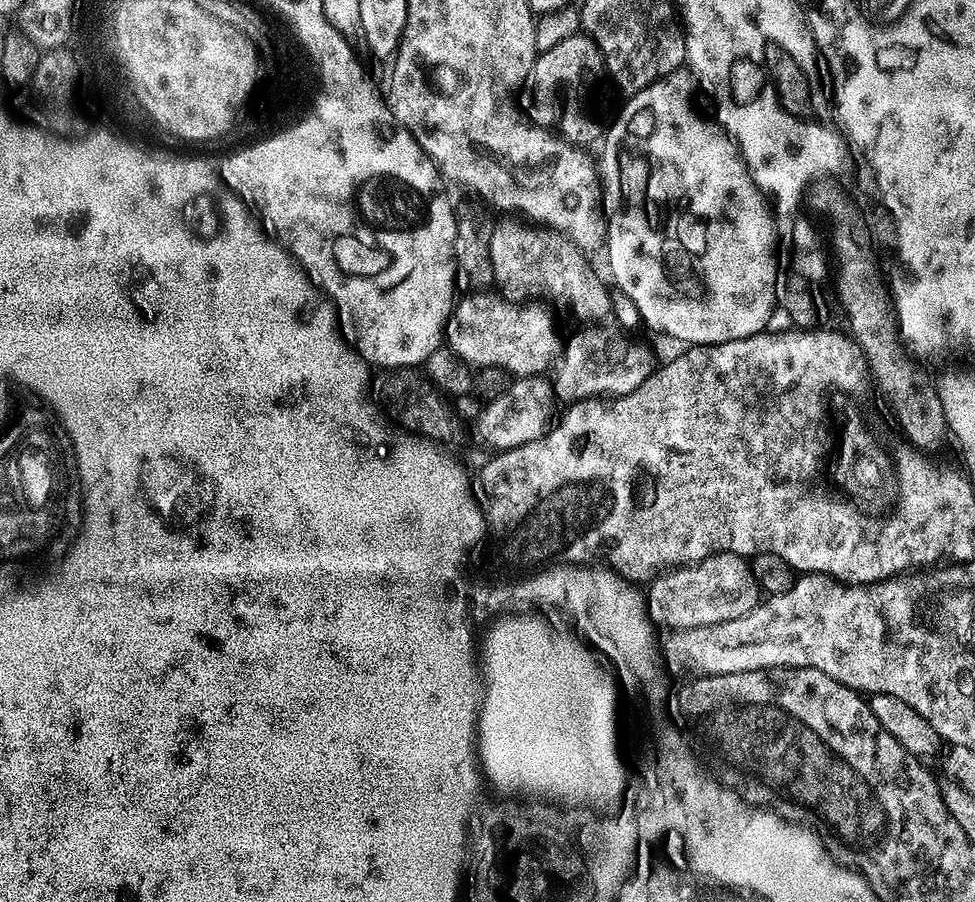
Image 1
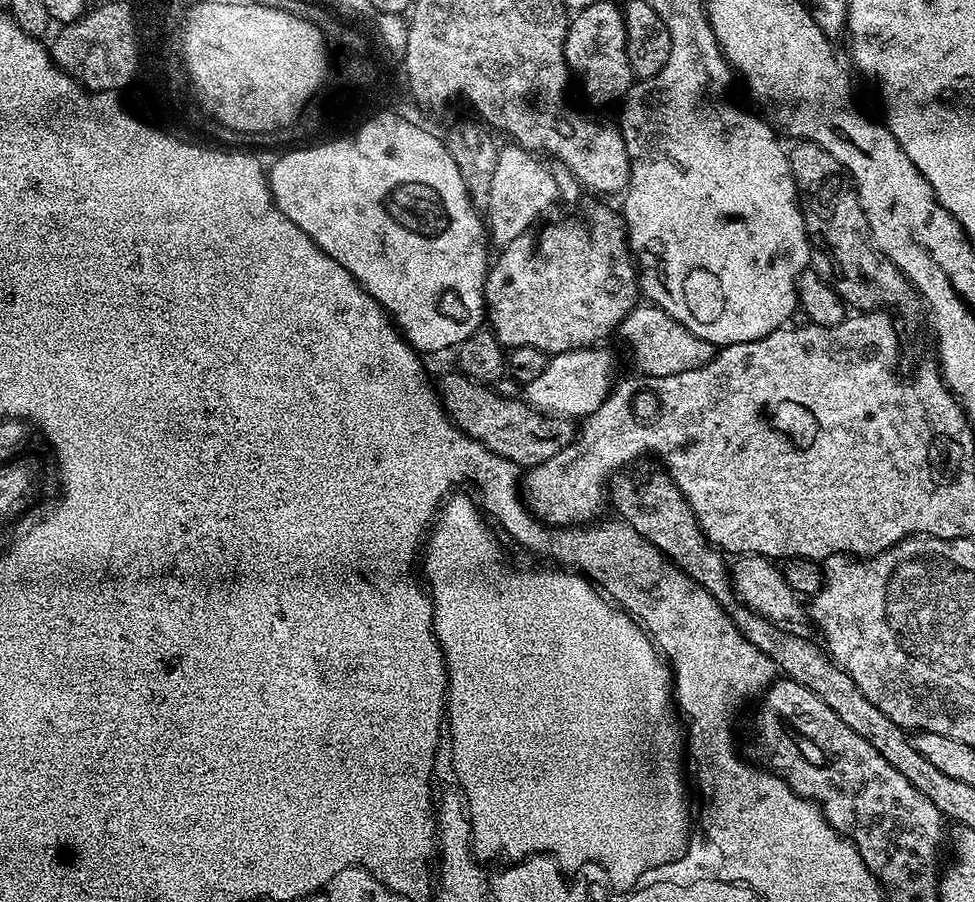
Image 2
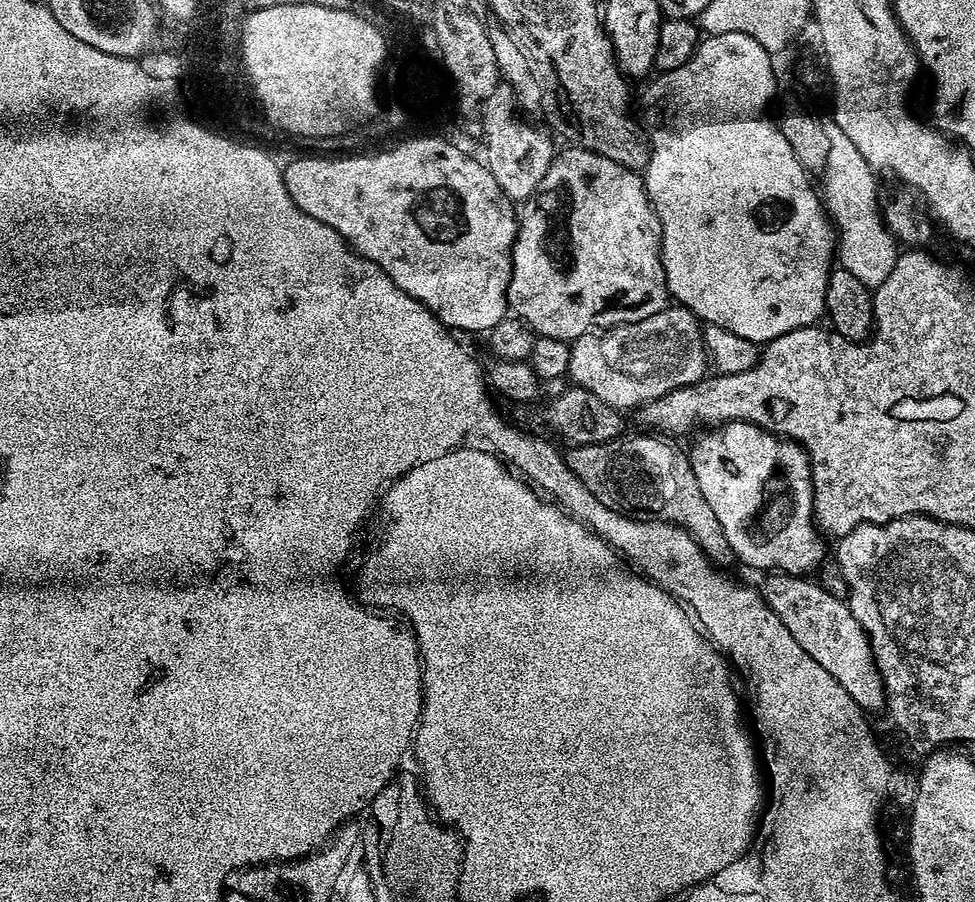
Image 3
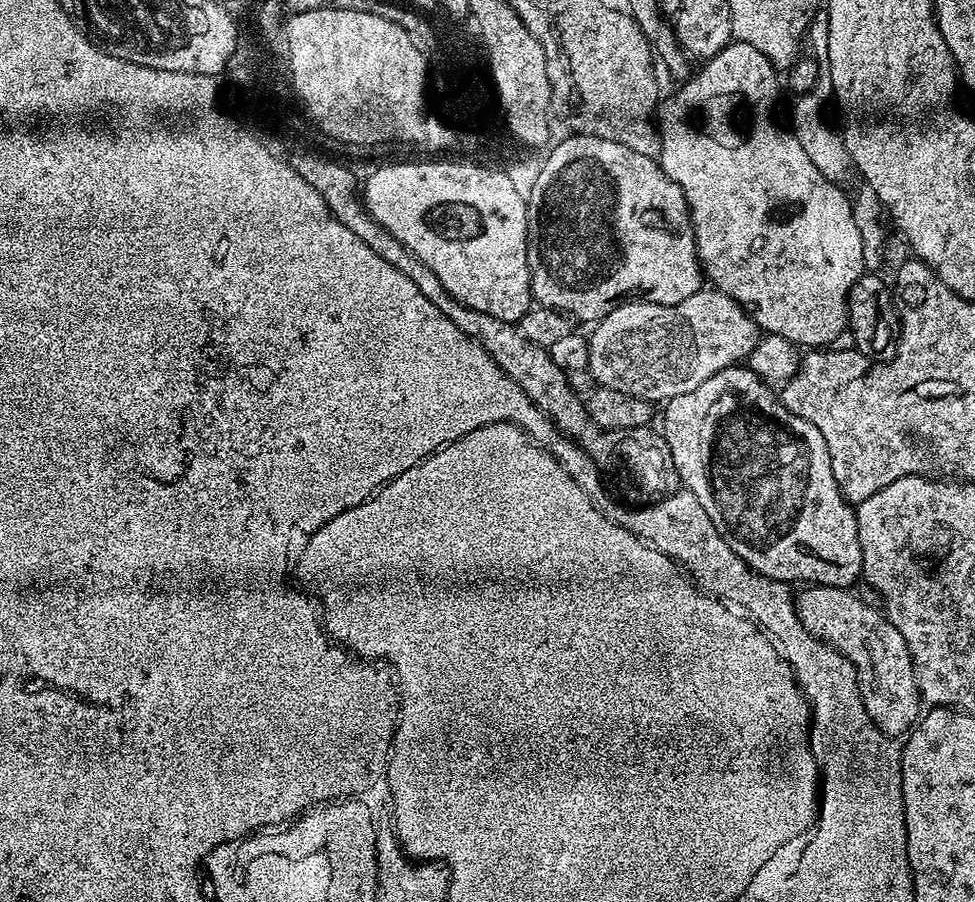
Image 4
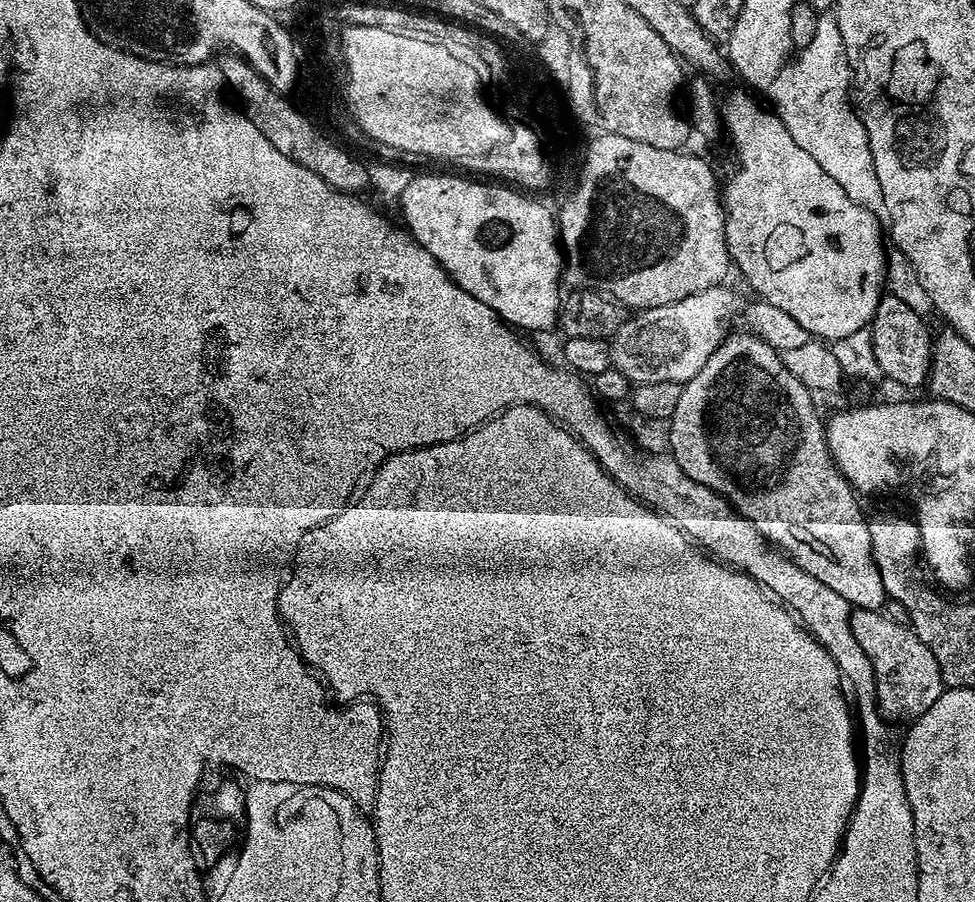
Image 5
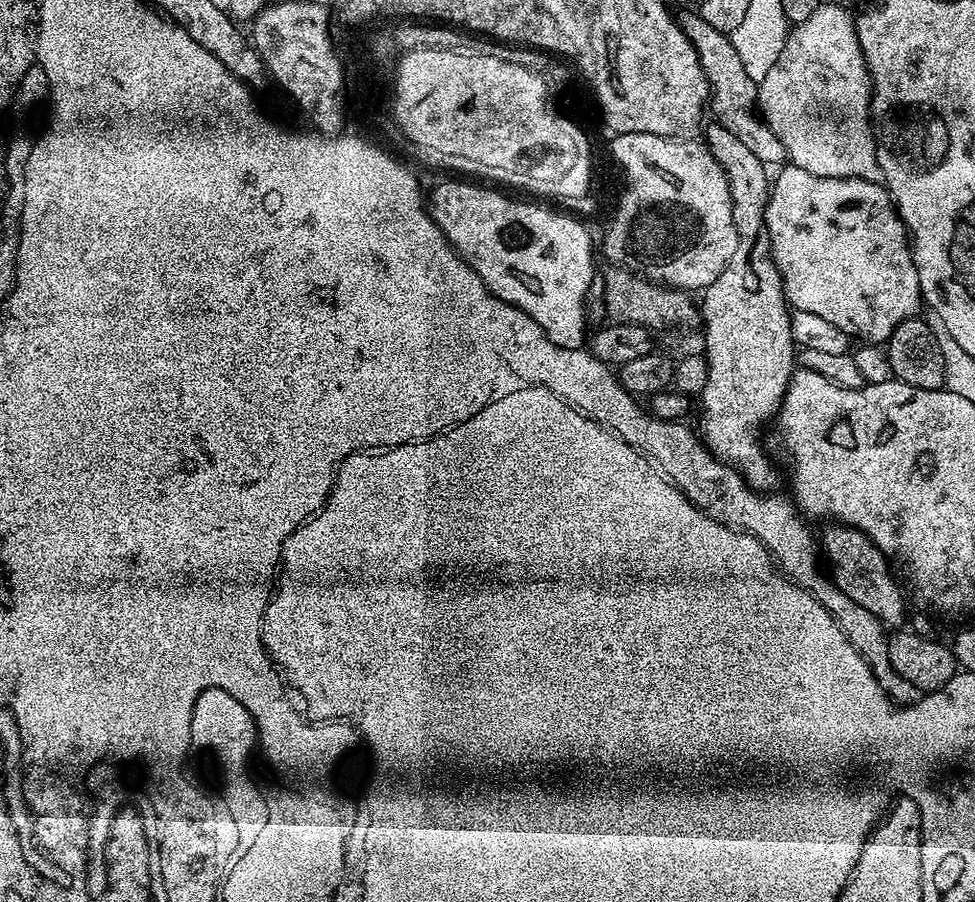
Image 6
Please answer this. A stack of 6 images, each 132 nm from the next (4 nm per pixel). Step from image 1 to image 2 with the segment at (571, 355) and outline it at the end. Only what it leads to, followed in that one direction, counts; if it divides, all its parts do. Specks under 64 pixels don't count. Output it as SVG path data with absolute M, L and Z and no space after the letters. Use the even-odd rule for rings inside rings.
M651 302L637 306L621 322L618 336L628 343L628 348L632 351L632 360L644 376L669 376L682 374L686 370L698 370L706 366L706 362L710 362L714 355L714 345L690 334L686 326L670 318L670 314L666 314Z

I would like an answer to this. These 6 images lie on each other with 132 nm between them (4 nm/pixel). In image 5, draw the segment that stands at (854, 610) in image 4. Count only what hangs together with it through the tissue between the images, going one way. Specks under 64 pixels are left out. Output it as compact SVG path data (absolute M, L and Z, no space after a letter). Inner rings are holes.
M857 608L850 618L850 630L854 630L854 638L858 638L858 646L870 658L870 666L874 666L876 679L876 705L885 720L897 722L916 720L945 692L946 685L942 678L942 670L938 666L938 658L924 645L907 623L899 624L891 620L880 610Z

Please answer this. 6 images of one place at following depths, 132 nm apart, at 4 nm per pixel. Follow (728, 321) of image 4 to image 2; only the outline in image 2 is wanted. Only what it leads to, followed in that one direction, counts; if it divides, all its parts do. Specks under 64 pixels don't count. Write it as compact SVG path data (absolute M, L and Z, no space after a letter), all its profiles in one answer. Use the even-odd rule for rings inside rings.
M589 346L586 348L574 348L570 352L557 352L549 359L546 370L542 370L539 378L534 382L523 385L522 396L531 404L537 412L553 418L586 418L608 397L610 384L608 385L608 352L604 346Z

